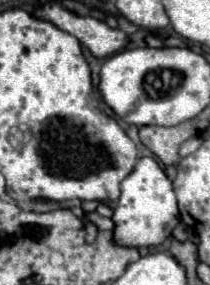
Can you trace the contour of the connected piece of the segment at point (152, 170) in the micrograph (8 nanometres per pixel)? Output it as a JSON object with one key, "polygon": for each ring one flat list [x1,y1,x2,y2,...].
{"polygon":[[140,158,136,162,136,168,122,180,122,194,114,208,112,220,116,222,114,228,114,240,120,246,160,246,174,230,174,226,180,224,176,196,172,190,172,182,166,178,164,170,154,158]]}

